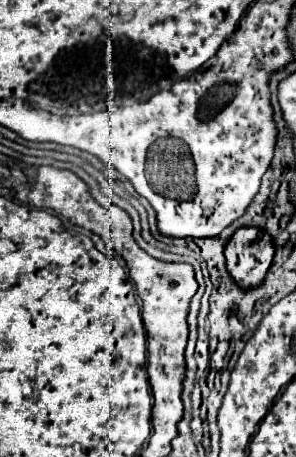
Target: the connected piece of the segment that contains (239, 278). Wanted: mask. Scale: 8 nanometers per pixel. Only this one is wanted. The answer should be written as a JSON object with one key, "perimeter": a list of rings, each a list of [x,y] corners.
{"perimeter":[[[256,226],[240,228],[226,244],[228,272],[240,288],[258,286],[274,258],[272,236]]]}

